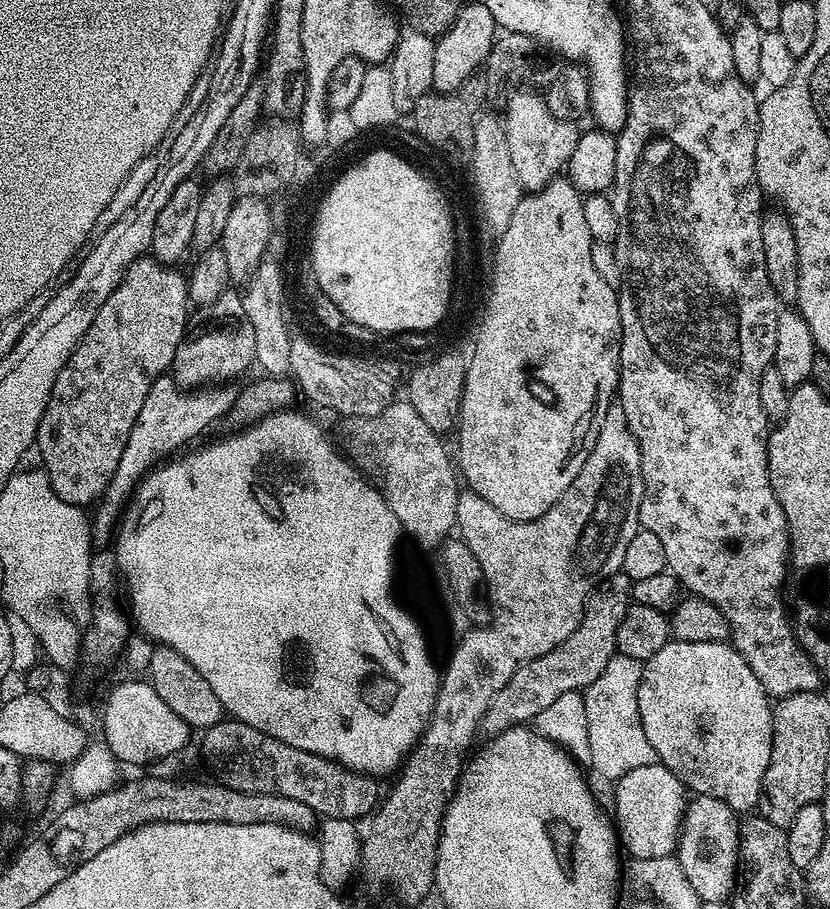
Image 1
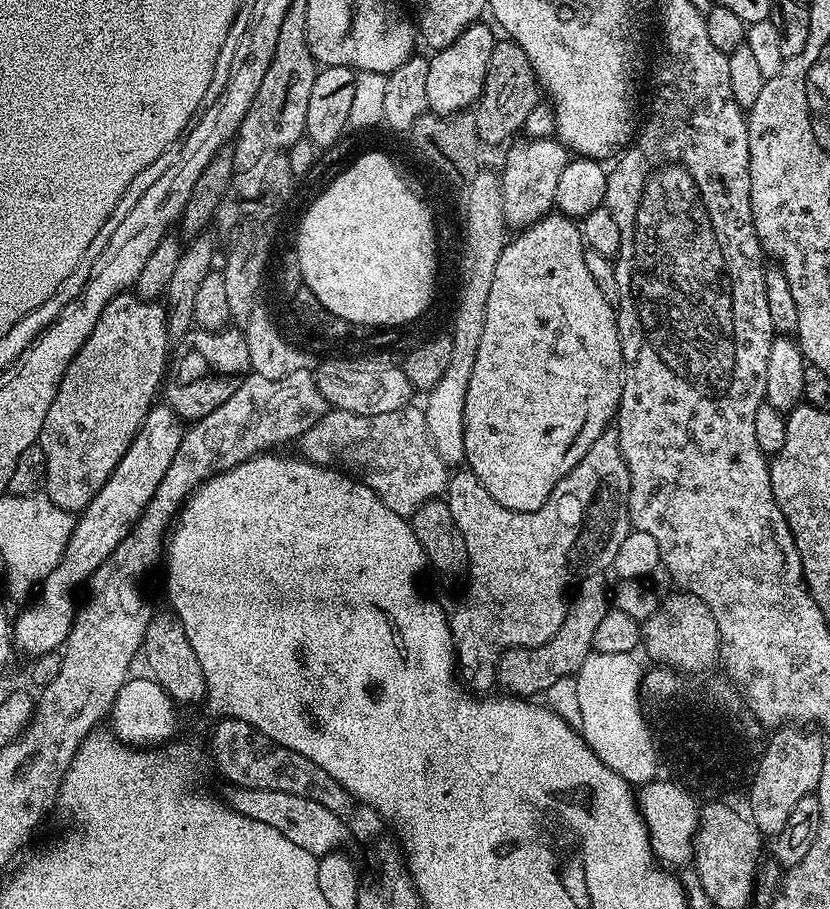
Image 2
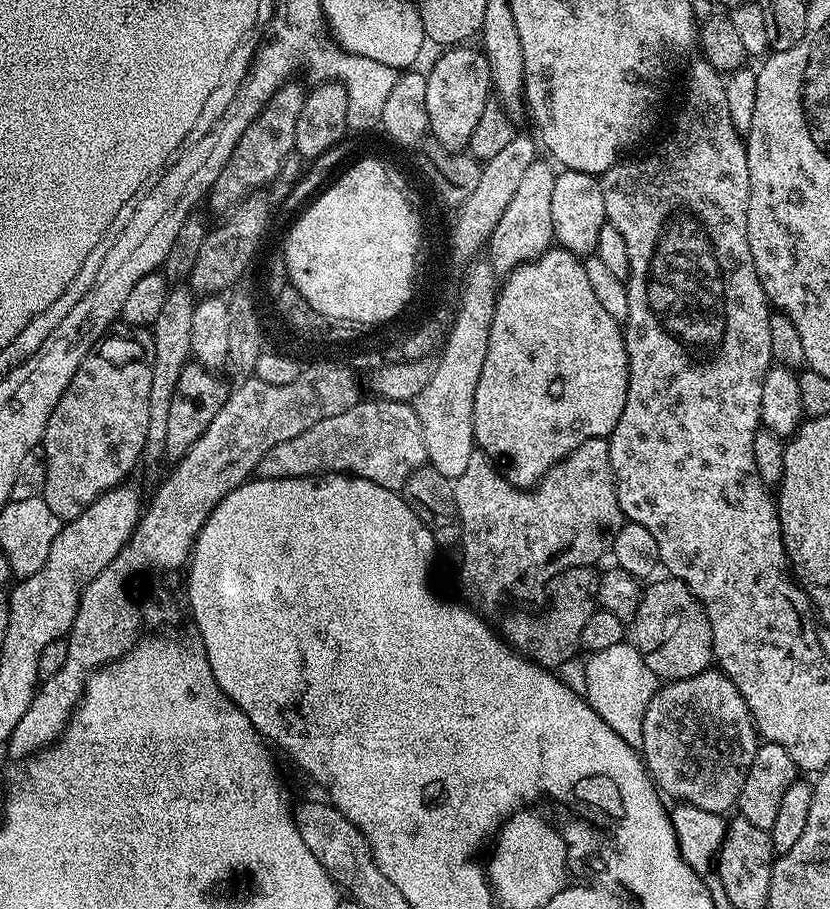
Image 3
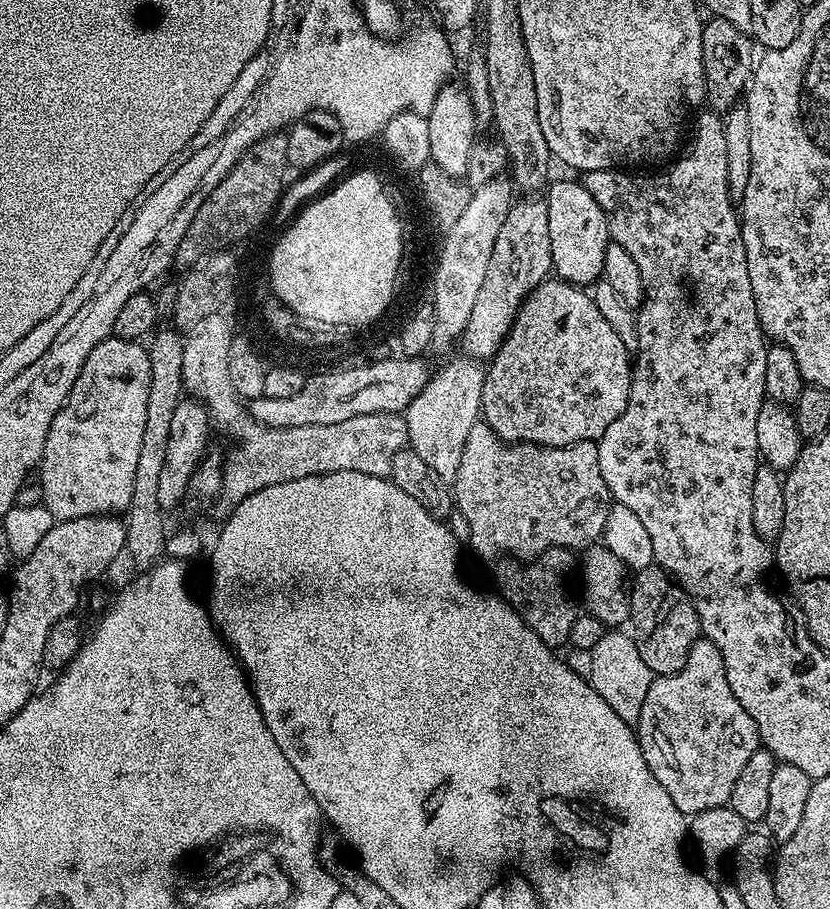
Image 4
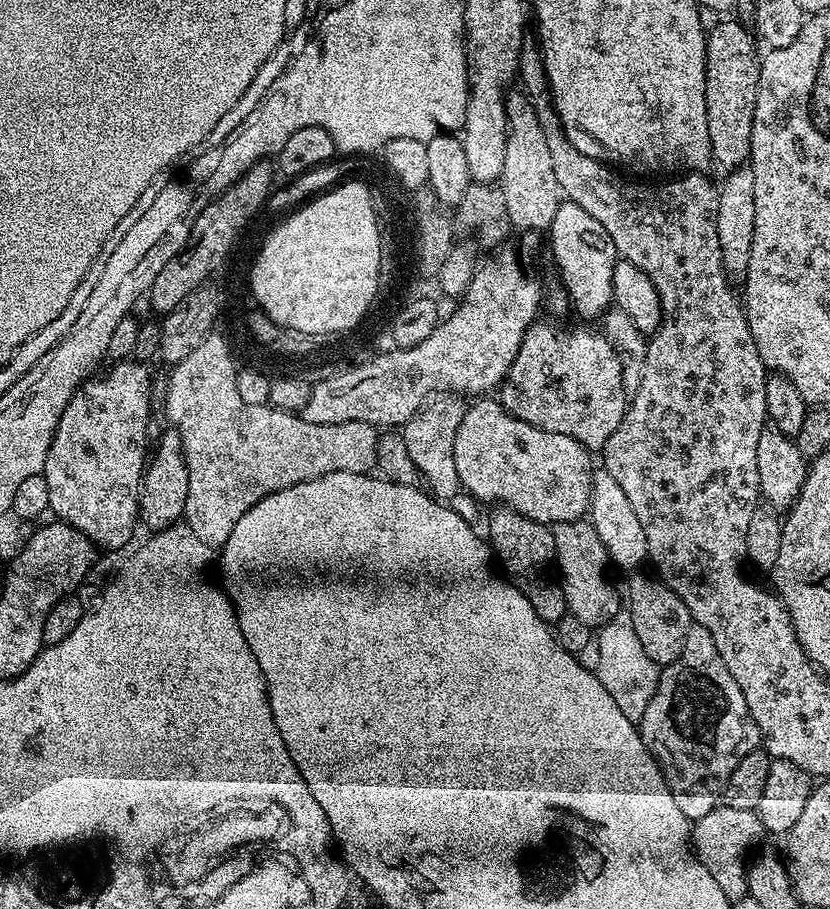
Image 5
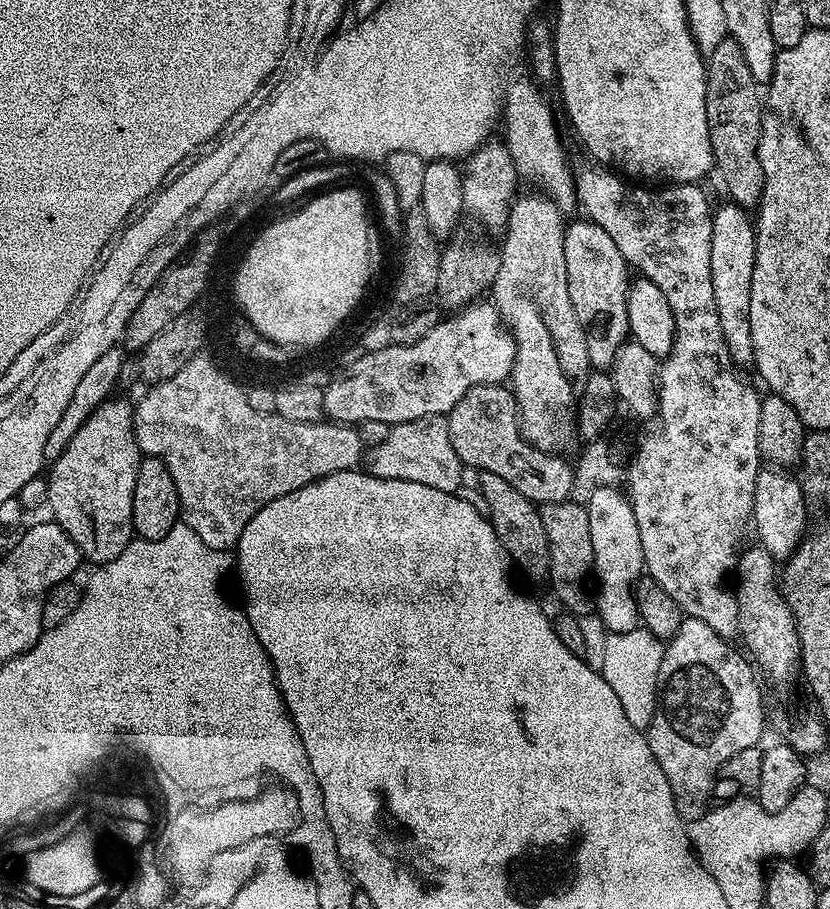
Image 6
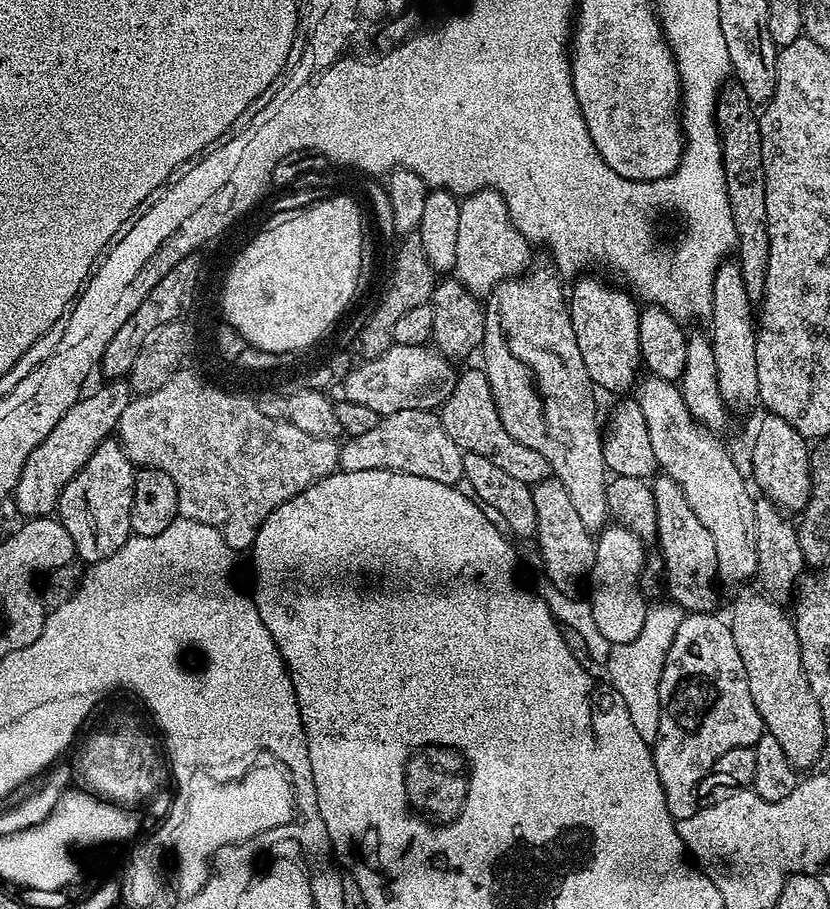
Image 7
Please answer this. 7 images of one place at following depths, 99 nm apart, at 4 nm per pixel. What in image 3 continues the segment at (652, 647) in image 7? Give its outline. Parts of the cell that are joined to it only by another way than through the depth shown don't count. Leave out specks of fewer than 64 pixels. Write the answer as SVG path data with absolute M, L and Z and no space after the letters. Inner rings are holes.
M621 642L606 650L598 650L587 657L585 663L586 688L583 695L588 704L596 711L598 718L631 746L642 742L642 718L650 698L658 687L658 677L646 666L642 654L635 643Z

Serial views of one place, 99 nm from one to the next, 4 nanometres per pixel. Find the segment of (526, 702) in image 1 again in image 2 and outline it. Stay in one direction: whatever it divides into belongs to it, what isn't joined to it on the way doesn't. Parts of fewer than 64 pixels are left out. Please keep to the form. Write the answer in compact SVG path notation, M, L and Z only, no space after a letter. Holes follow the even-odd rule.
M603 575L588 576L581 580L568 605L568 613L558 626L558 634L537 648L511 648L500 655L498 665L498 684L505 693L521 698L536 698L560 678L575 676L594 650L594 634L610 609L610 584Z

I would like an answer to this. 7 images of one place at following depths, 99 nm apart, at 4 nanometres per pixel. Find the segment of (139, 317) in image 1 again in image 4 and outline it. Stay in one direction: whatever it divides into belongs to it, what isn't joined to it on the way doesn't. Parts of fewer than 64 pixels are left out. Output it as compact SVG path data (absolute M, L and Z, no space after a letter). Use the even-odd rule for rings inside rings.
M111 335L108 339L98 342L98 346L94 346L94 350L90 350L90 358L86 358L86 366L82 366L82 374L78 374L78 382L74 382L74 386L70 386L70 394L66 398L66 402L62 402L58 414L54 414L54 422L50 422L50 434L46 434L46 446L38 465L40 492L44 495L42 503L57 521L127 513L130 497L134 495L134 473L138 466L138 453L142 446L142 429L146 427L146 402L149 398L150 358L148 349L143 343L135 340L120 340L119 337Z

